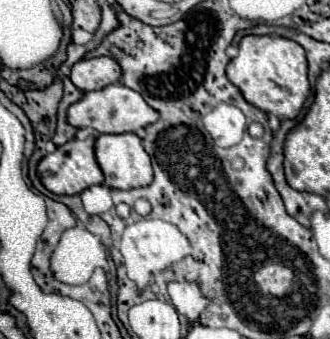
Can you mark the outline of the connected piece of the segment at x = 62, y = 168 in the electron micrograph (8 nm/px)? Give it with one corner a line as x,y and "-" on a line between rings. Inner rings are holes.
94,135
86,137
84,141
72,139
66,145
58,147
54,153
46,155
38,165
38,177
44,187
56,195
78,195
90,185
100,185
104,181
104,175
94,157

